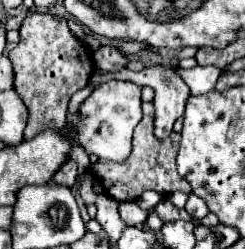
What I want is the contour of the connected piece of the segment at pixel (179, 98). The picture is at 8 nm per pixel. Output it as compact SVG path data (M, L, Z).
M96 67L94 75L90 77L90 83L83 89L77 91L70 99L67 111L67 129L68 131L74 128L74 125L80 120L79 106L87 98L102 81L110 81L110 79L122 79L122 81L132 81L136 83L138 87L144 87L144 85L150 85L154 91L156 91L156 97L154 97L154 107L156 107L156 119L154 119L154 135L156 139L166 139L170 133L172 133L172 125L176 123L176 119L180 119L184 115L184 105L186 105L186 99L190 95L190 89L188 85L174 73L172 67L146 67L142 69L140 73L134 73L134 71L128 71L128 69L120 69L120 71L114 71L114 73L104 73Z

